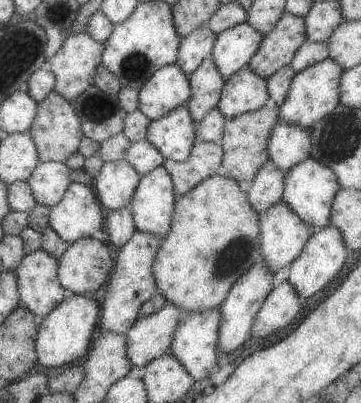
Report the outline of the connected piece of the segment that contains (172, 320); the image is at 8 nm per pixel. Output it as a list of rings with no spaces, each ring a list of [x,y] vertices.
[[[158,292],[153,293],[153,295],[148,298],[140,310],[138,310],[138,318],[134,321],[134,324],[123,332],[124,340],[126,340],[126,360],[130,366],[144,366],[148,364],[152,359],[159,357],[161,354],[166,354],[168,352],[168,346],[170,346],[170,340],[172,340],[172,332],[178,324],[178,320],[183,316],[186,316],[188,312],[184,310],[178,310],[174,306],[170,306],[164,302],[164,298],[158,294]]]

